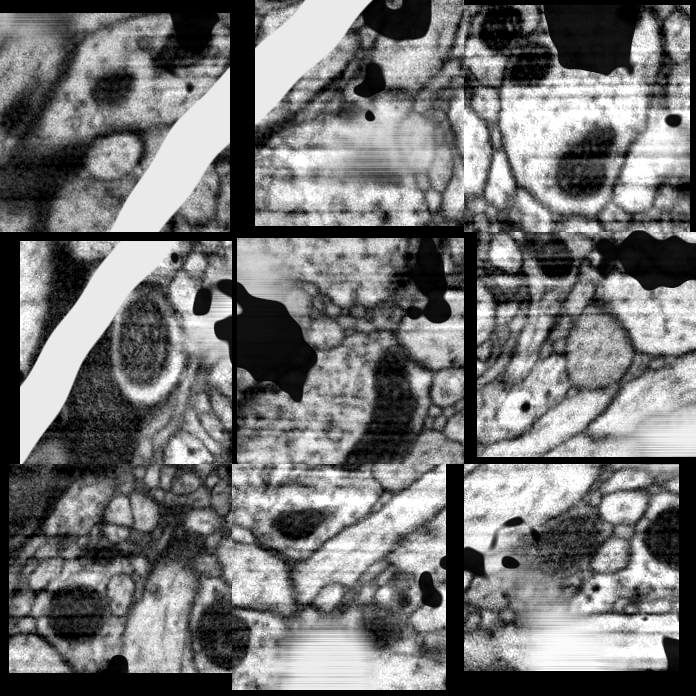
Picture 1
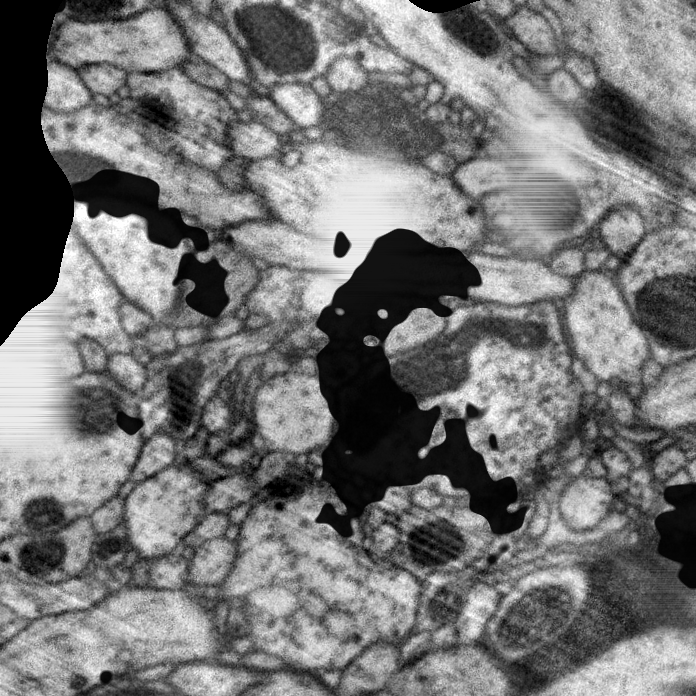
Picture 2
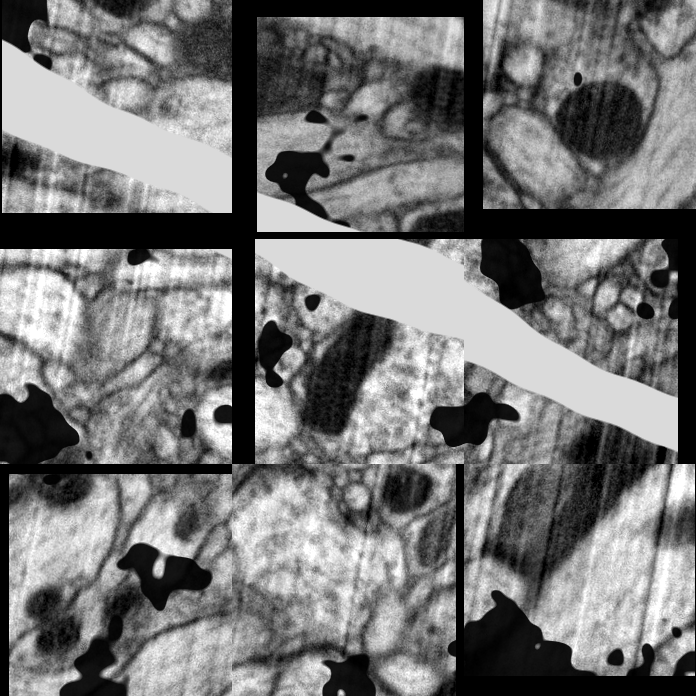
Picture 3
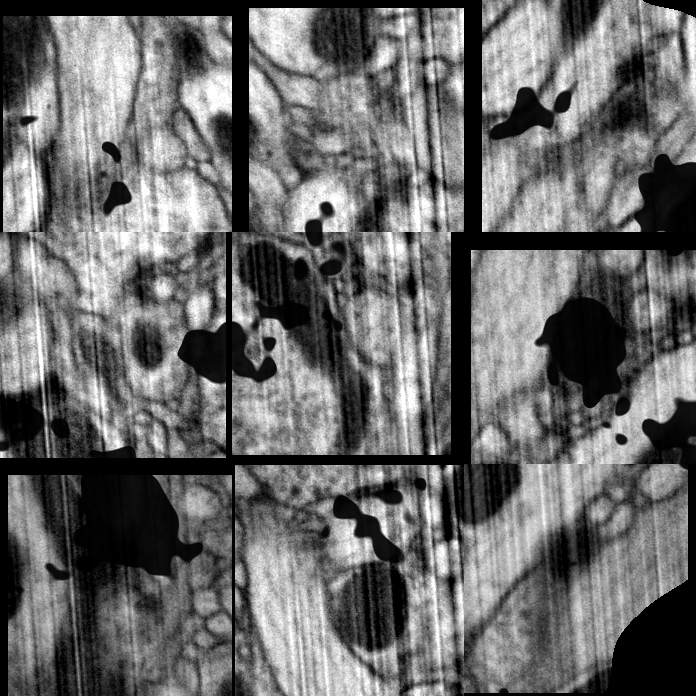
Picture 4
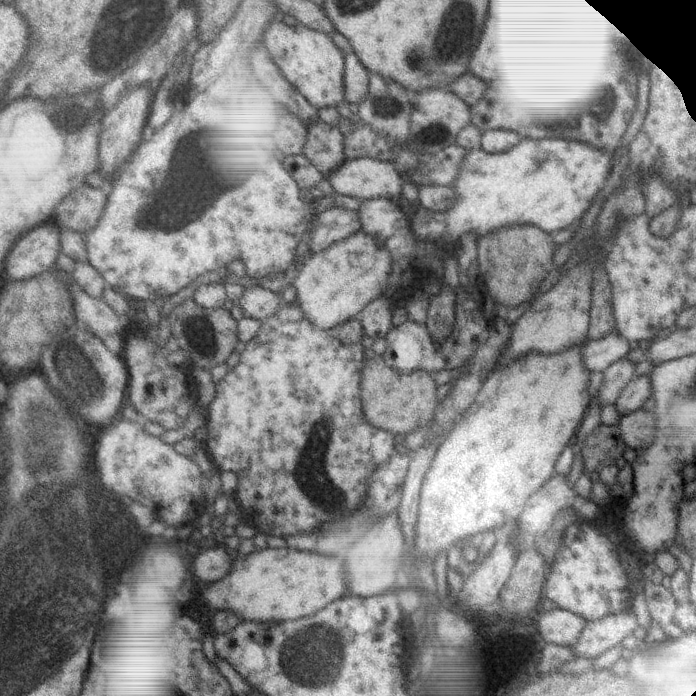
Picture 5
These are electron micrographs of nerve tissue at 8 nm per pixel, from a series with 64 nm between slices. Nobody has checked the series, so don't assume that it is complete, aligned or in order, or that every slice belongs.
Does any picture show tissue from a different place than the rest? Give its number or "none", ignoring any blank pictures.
none

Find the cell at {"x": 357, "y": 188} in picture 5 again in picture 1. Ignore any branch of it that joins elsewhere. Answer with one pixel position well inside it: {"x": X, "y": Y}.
{"x": 504, "y": 253}

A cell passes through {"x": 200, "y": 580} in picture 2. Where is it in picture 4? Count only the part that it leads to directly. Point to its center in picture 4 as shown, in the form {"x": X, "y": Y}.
{"x": 162, "y": 151}

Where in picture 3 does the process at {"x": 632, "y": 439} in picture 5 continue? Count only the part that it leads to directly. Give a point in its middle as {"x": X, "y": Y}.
{"x": 190, "y": 4}

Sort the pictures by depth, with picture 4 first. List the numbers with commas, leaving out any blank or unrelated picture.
4, 3, 2, 1, 5

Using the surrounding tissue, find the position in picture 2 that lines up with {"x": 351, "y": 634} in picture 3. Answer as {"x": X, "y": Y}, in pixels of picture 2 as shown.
{"x": 333, "y": 663}

